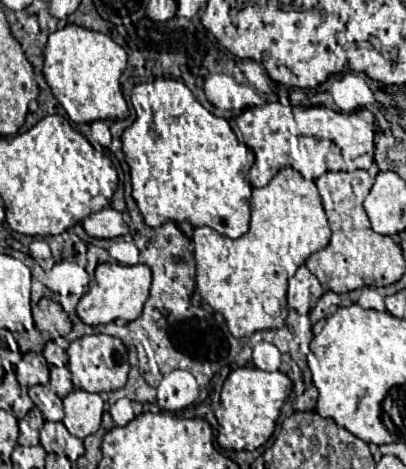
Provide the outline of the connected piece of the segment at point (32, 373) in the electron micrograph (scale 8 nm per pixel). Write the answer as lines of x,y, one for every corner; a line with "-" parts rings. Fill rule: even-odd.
26,353
16,365
18,383
24,387
48,383
48,363
42,353

